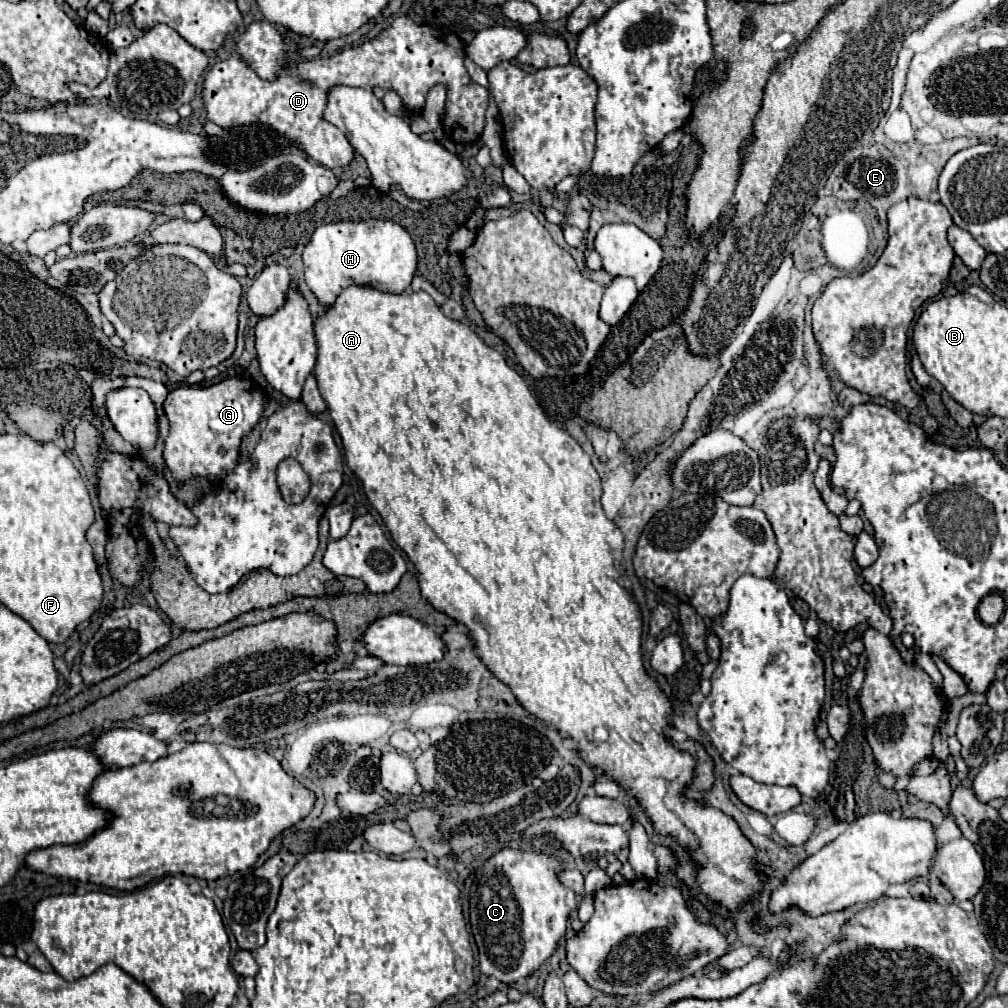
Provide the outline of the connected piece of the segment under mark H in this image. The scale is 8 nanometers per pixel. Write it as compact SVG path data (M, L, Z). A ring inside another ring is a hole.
M378 219L320 225L306 245L302 259L306 283L322 307L332 307L342 289L350 285L378 287L384 293L404 293L416 271L416 247L410 235L400 225Z

